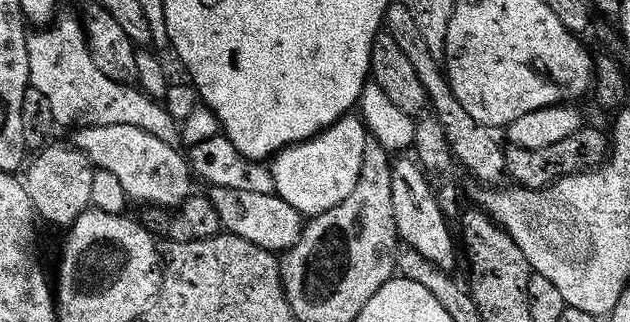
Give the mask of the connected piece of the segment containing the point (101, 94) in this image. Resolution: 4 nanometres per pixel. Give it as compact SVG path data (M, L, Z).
M59 17L43 32L46 32L43 36L31 35L28 40L30 88L48 98L55 125L132 125L174 147L179 145L178 130L182 130L185 147L188 148L208 142L221 133L221 124L209 108L198 106L180 128L157 99L147 96L137 87L112 82L96 70L90 50L86 47L86 34L80 20Z

